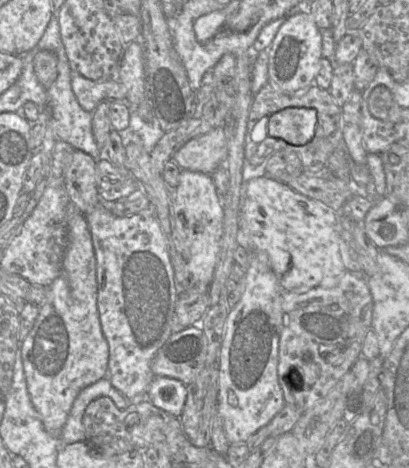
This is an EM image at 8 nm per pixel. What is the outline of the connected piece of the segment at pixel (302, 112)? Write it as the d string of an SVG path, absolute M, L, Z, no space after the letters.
M287 107L268 118L268 135L280 138L292 145L304 145L314 136L317 114L313 108Z

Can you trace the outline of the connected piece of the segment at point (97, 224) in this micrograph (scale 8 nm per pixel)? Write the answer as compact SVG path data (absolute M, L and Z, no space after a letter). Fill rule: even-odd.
M100 204L84 215L88 222L96 257L99 319L109 346L106 377L124 397L131 400L139 394L148 392L154 379L151 367L156 353L173 333L181 330L181 327L177 327L175 317L177 288L174 268L156 215L135 214L117 217Z

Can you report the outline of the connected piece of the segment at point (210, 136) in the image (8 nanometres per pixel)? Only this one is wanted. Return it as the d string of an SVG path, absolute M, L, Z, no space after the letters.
M222 126L187 141L173 155L182 169L211 175L227 160L227 139Z

